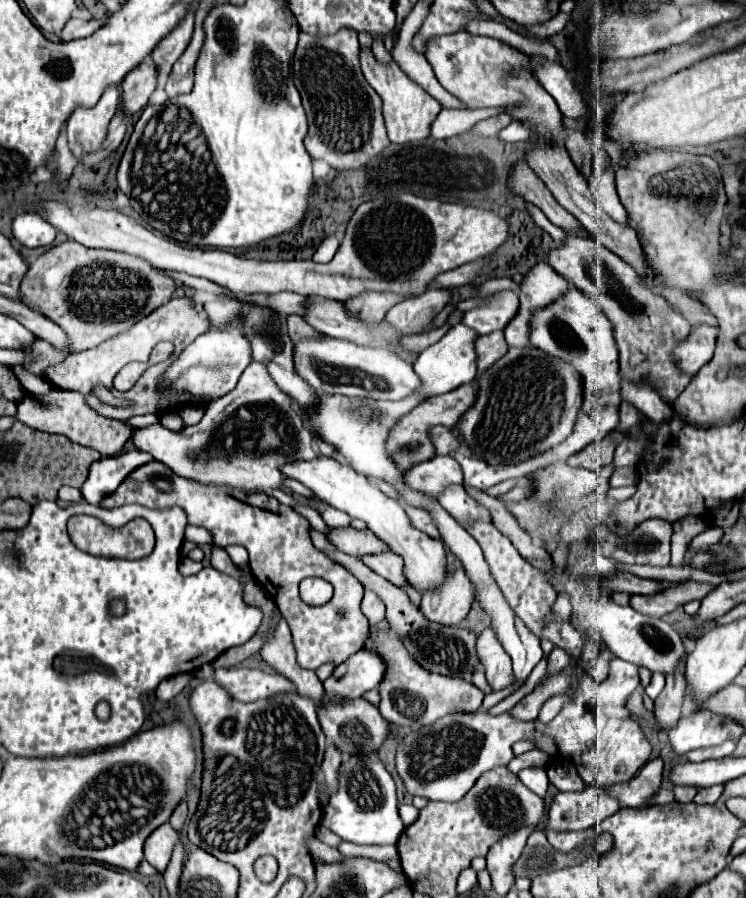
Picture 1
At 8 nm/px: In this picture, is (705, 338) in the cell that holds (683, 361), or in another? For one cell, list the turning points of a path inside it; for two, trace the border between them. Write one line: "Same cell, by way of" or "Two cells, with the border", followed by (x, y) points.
Same cell, by way of (698, 352)

